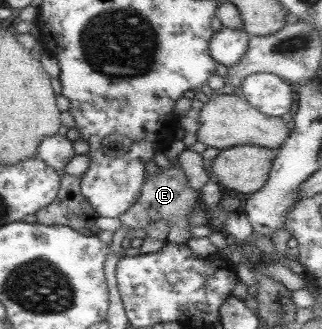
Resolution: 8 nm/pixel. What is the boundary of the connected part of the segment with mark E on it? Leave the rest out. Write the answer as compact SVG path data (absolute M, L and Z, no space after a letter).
M171 165L168 168L159 168L158 173L145 172L143 186L139 188L139 198L118 216L118 219L123 226L129 226L131 230L137 228L145 230L145 227L153 221L165 221L169 225L166 240L175 244L185 243L191 238L192 227L187 221L187 216L193 207L196 204L199 206L201 202L199 190L187 186L187 176L183 170Z

